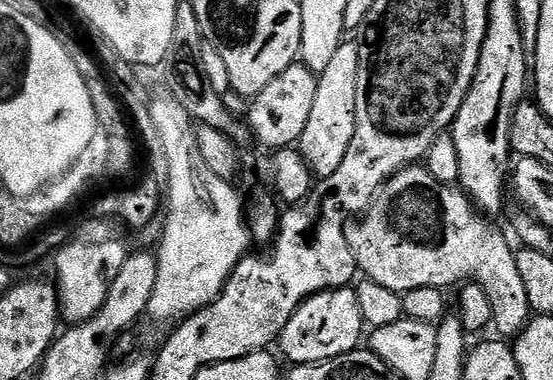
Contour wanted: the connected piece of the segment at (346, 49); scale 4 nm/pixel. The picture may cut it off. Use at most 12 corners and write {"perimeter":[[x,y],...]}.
{"perimeter":[[359,43],[318,72],[297,150],[312,176],[345,161],[357,129]]}

